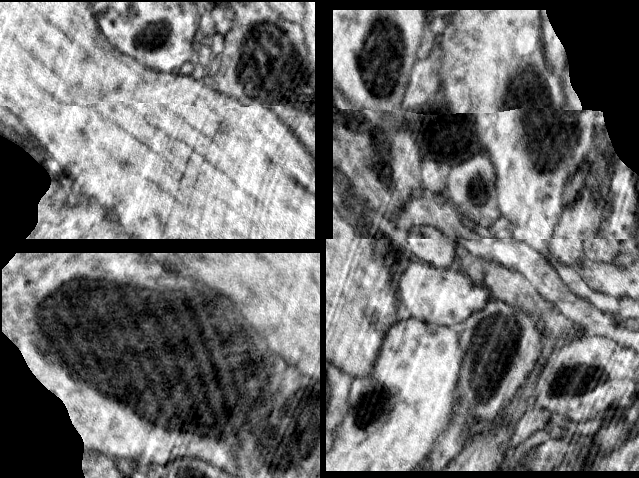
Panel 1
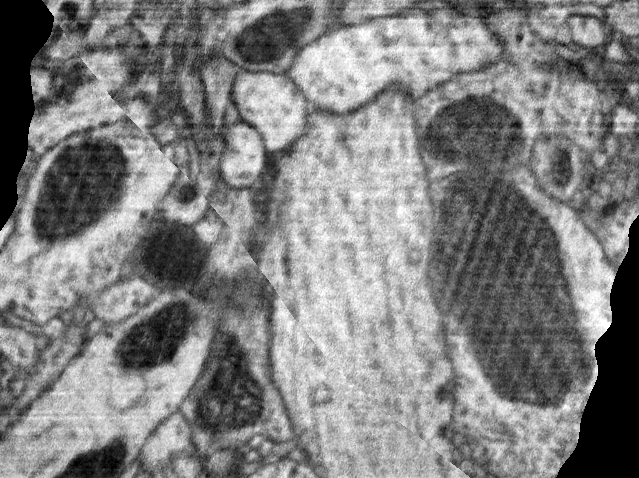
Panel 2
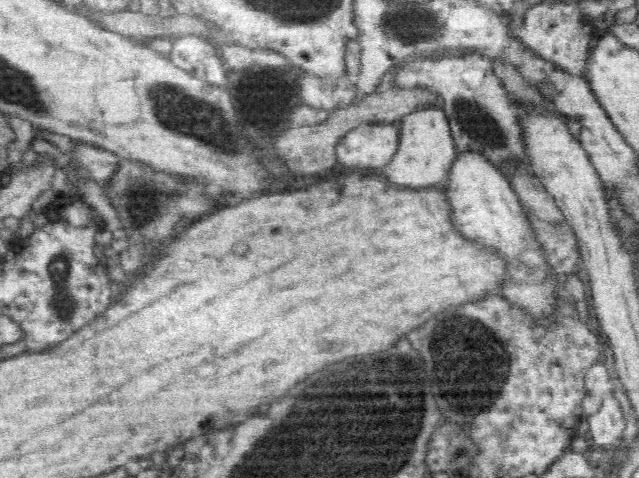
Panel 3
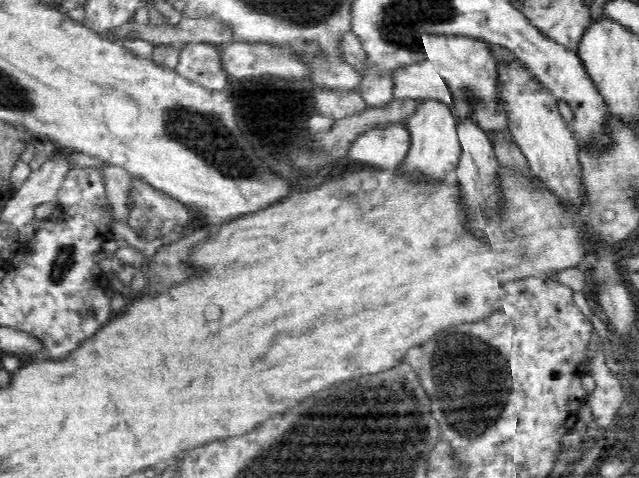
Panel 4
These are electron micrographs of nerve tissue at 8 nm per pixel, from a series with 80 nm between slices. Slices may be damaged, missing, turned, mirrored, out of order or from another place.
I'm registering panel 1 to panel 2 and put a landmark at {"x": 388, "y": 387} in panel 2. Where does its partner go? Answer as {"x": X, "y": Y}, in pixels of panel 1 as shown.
{"x": 160, "y": 177}

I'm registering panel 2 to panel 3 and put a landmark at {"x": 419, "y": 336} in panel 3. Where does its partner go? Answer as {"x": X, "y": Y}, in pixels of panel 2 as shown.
{"x": 436, "y": 170}

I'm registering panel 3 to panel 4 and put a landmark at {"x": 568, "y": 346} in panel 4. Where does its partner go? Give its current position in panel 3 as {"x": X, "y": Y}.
{"x": 571, "y": 360}

